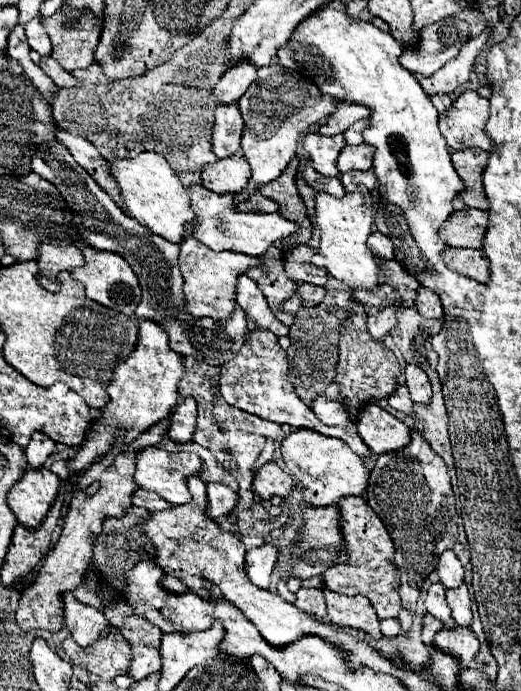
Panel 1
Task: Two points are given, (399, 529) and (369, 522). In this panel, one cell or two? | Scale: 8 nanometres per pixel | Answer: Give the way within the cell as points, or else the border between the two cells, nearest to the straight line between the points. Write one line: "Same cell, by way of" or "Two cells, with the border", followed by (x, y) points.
Two cells, with the border (366, 498), (369, 506), (373, 508), (375, 514), (383, 521), (387, 532), (391, 535), (391, 540), (393, 540), (395, 547), (394, 556)

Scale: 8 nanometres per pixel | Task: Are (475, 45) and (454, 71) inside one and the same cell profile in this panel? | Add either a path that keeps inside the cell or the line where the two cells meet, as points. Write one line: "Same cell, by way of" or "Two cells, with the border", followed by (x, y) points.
Same cell, by way of (465, 60)

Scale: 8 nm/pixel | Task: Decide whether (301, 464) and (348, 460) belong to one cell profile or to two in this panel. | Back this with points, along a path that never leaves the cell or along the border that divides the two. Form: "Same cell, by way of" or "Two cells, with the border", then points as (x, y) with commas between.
Same cell, by way of (324, 459)

